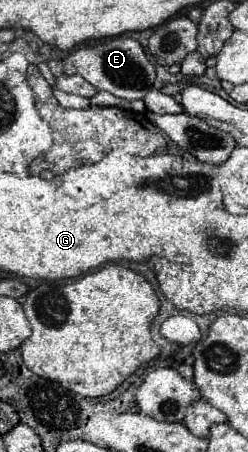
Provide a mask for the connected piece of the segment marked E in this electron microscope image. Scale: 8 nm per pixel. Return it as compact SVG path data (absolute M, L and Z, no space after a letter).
M116 36L116 38L102 38L96 44L80 46L76 52L72 52L64 60L66 74L80 74L84 80L88 80L98 90L106 90L118 98L124 100L138 100L144 98L146 90L154 84L156 68L148 60L148 56L142 52L142 46L130 38L130 36Z

